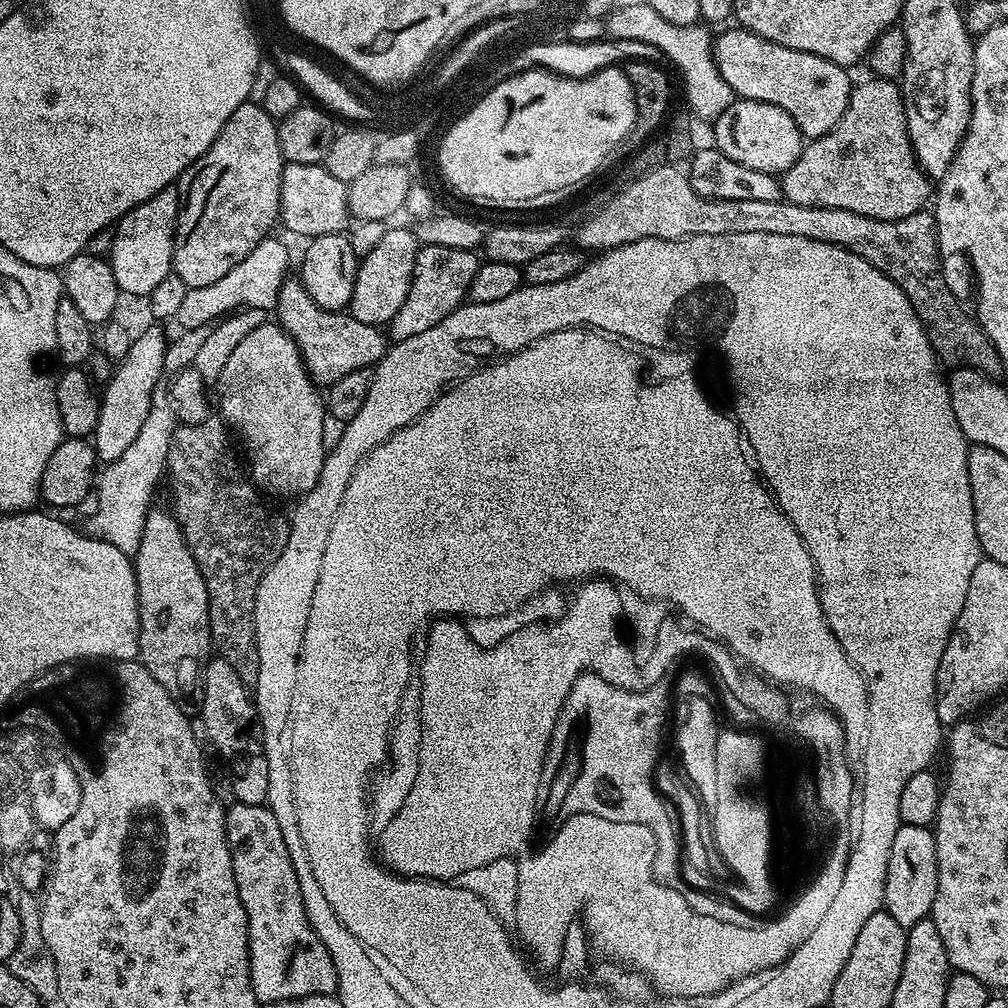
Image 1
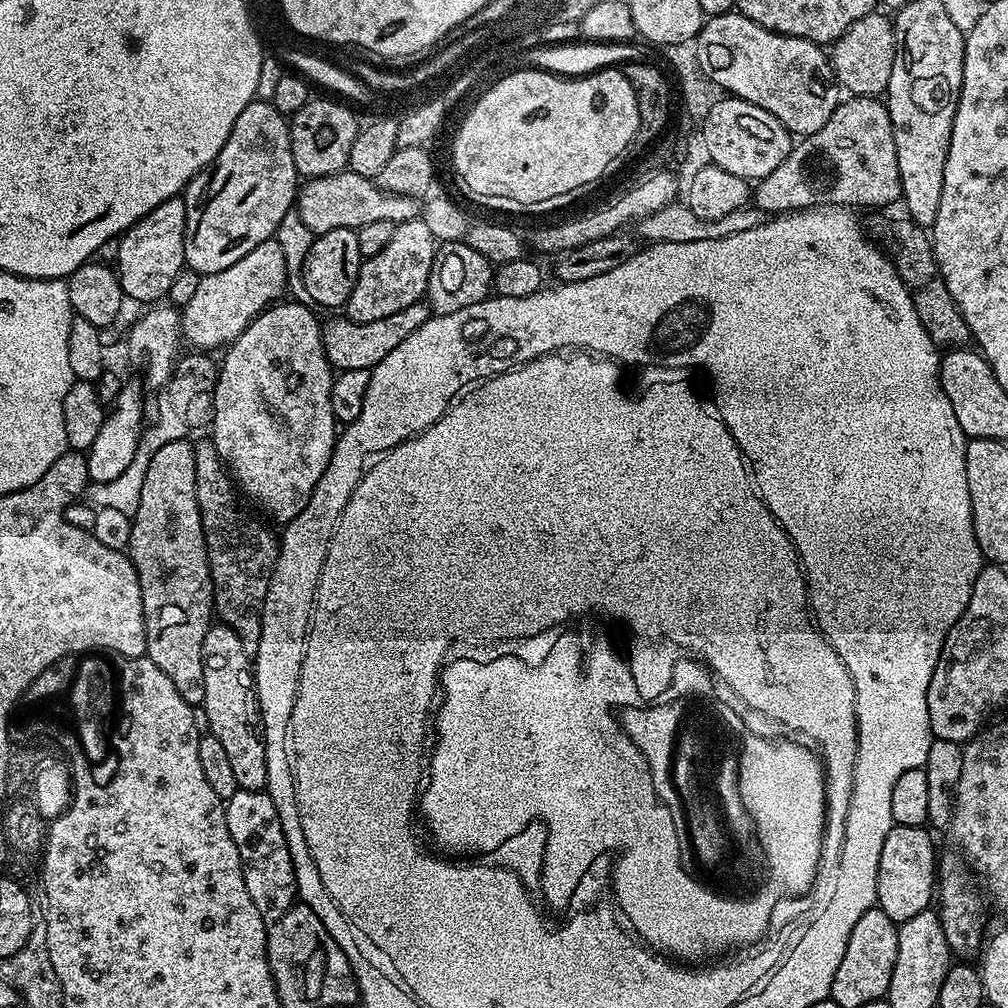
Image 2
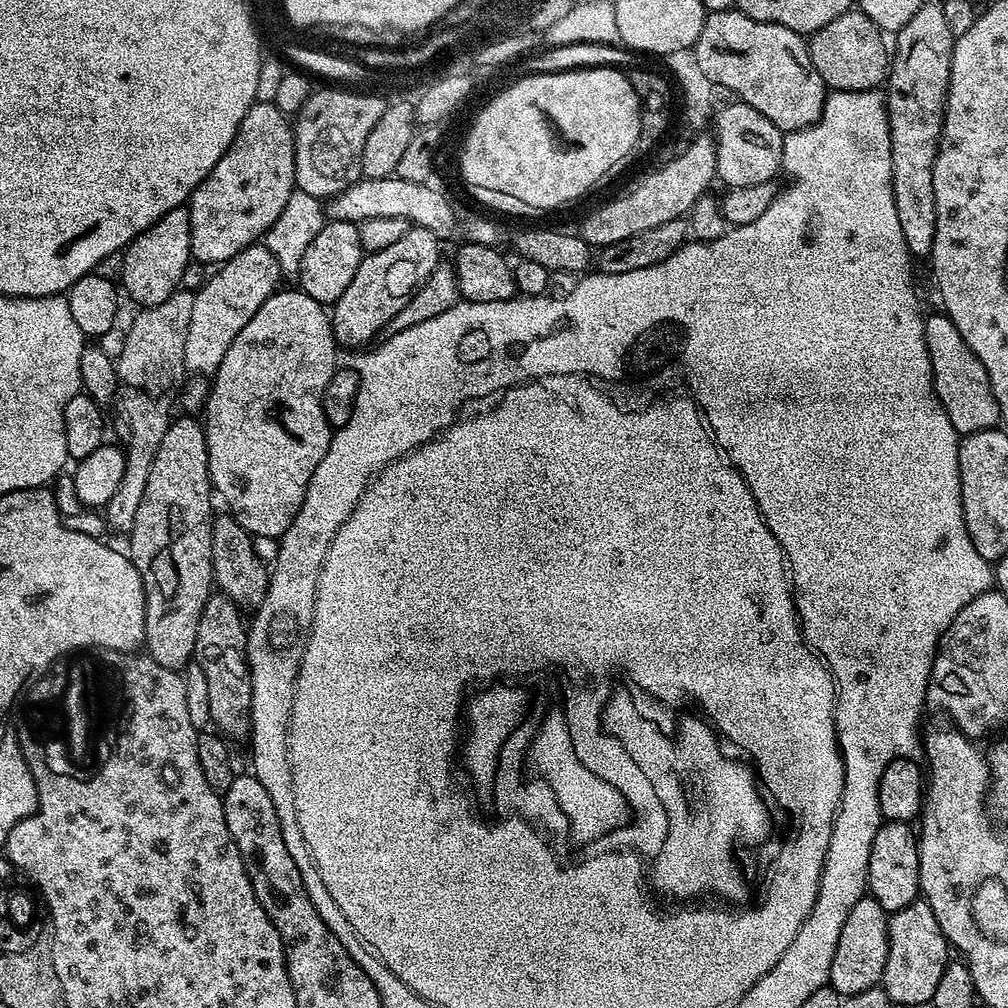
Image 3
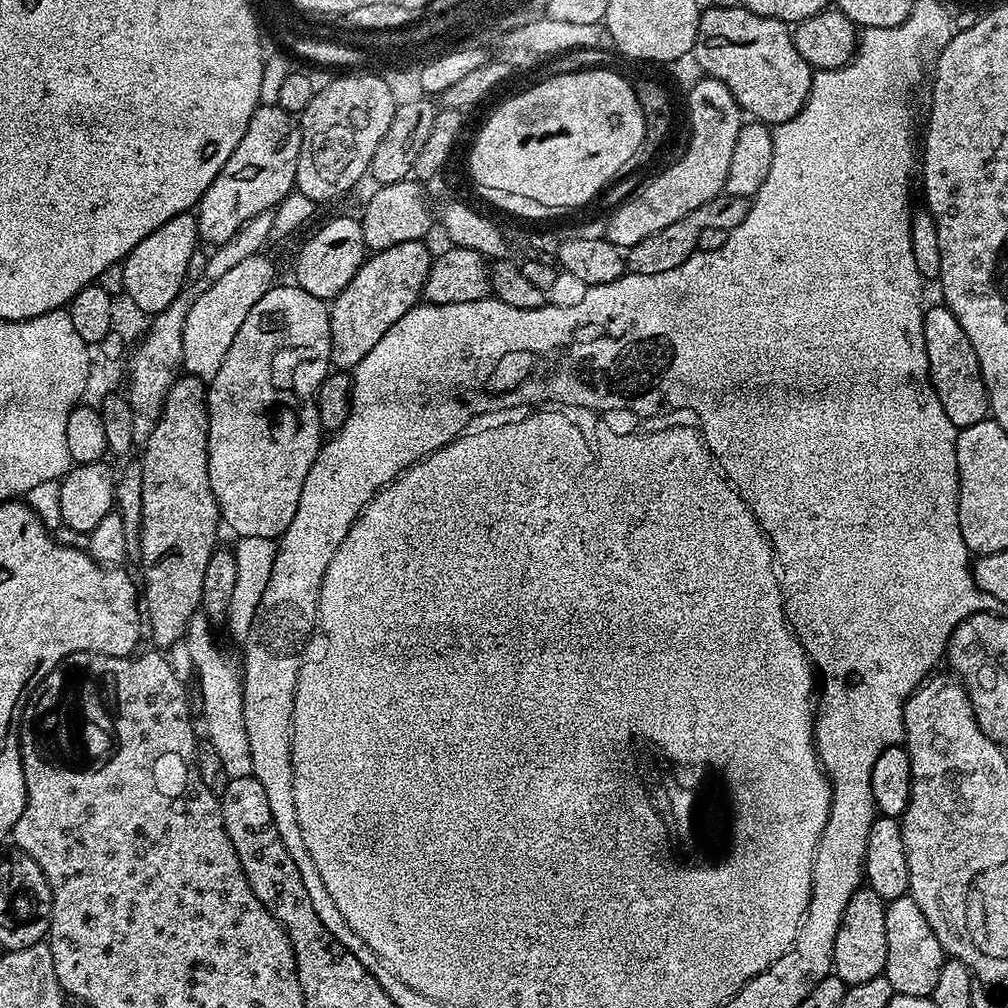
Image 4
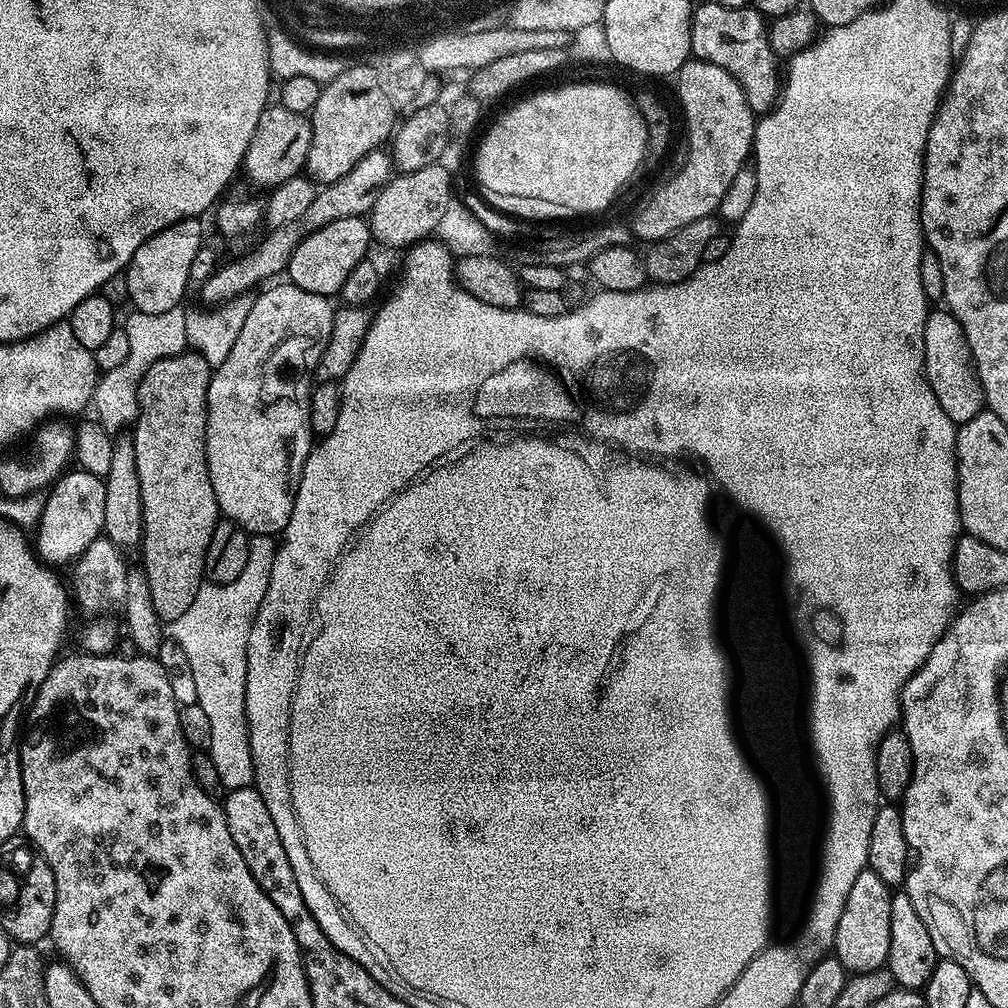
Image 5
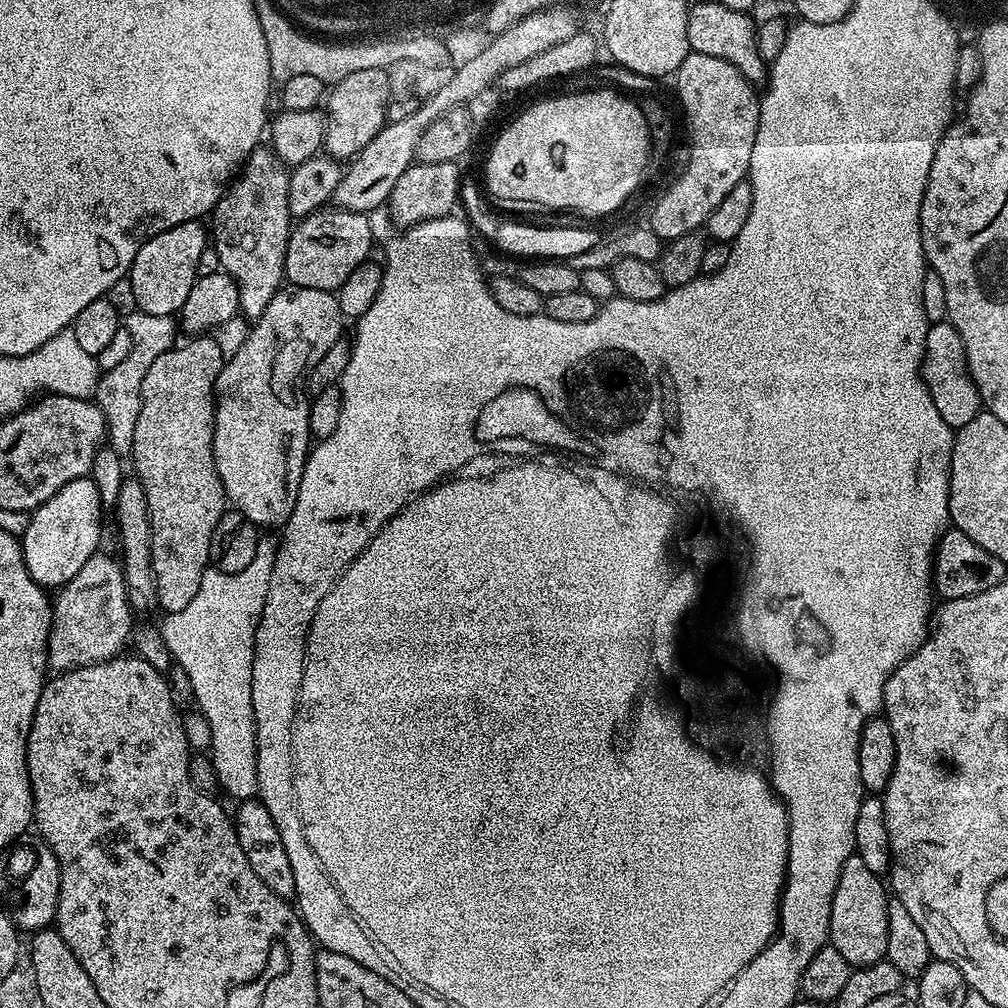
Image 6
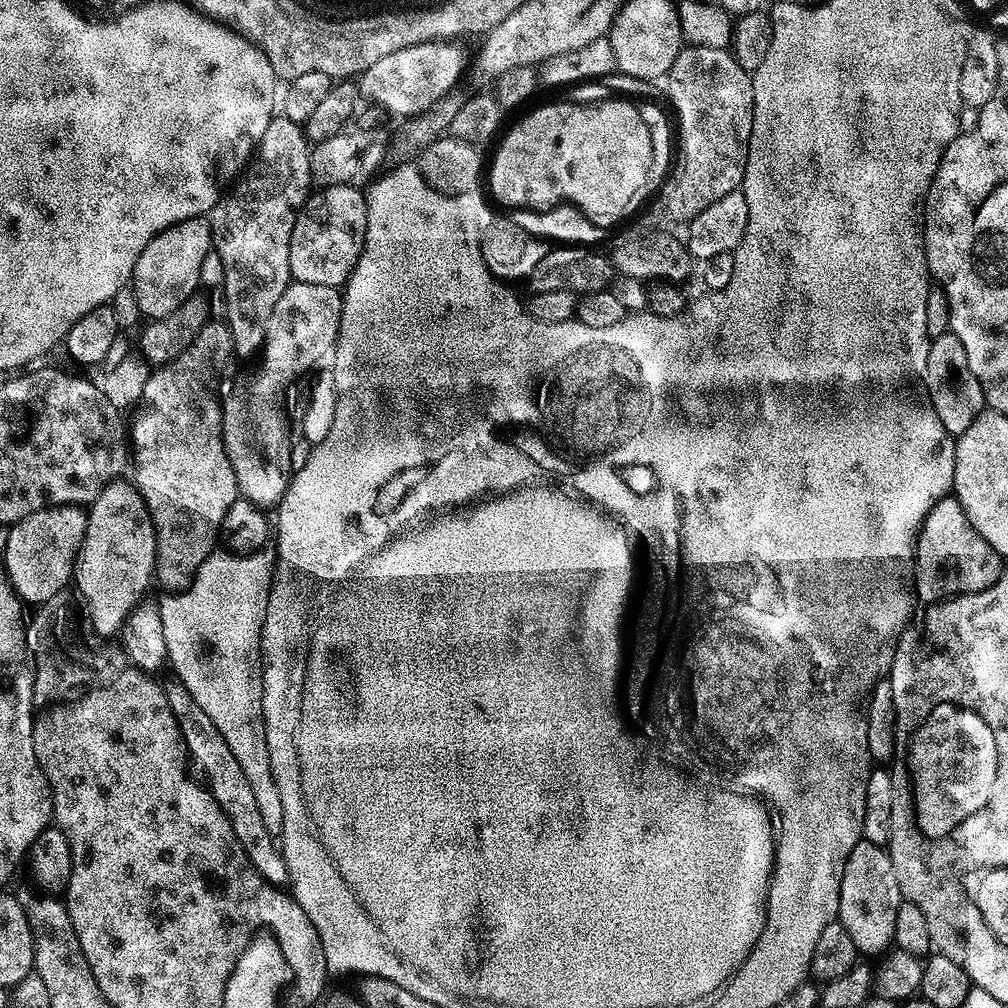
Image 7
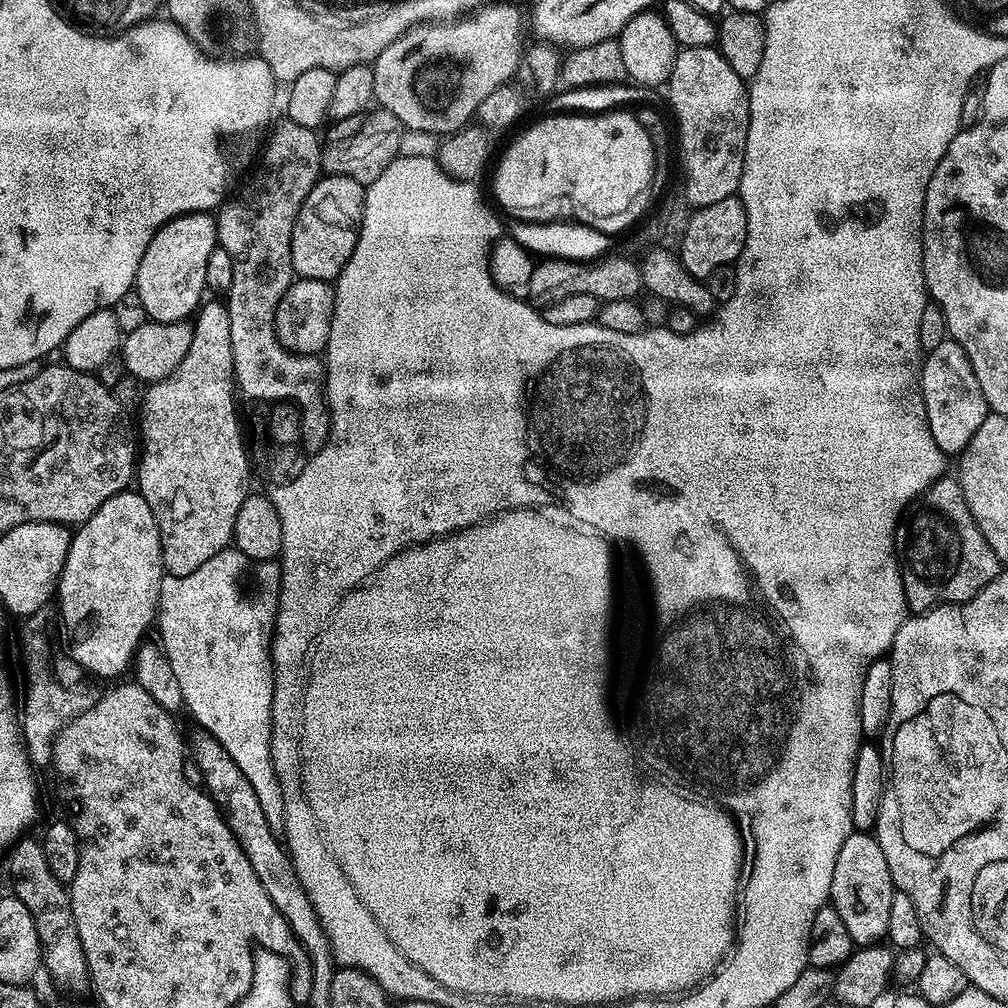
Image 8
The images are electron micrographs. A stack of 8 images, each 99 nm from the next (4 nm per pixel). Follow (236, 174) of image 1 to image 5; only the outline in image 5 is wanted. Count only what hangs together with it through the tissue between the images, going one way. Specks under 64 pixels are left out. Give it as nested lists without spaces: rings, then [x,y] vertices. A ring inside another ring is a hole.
[[[279,102],[269,103],[262,110],[262,118],[258,118],[254,138],[250,138],[242,165],[243,175],[248,175],[250,183],[265,190],[273,190],[288,179],[301,175],[308,162],[311,137],[312,121],[307,115],[294,114],[294,110],[286,110],[286,106]]]

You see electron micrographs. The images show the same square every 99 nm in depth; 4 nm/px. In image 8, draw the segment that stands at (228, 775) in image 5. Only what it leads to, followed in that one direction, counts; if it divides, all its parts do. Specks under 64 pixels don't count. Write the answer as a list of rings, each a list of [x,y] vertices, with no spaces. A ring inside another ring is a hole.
[[[234,546],[223,548],[194,574],[165,575],[160,587],[158,628],[174,678],[182,686],[186,712],[226,748],[245,774],[276,837],[284,834],[284,803],[274,762],[270,762],[270,710],[274,694],[272,631],[280,597],[280,565],[276,560],[257,563],[252,593],[240,592],[240,575],[250,561]]]

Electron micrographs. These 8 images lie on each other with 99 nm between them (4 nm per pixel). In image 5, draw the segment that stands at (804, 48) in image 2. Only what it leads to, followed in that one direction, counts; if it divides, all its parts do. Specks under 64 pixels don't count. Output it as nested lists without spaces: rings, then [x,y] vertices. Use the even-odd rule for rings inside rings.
[[[718,2],[697,3],[692,14],[692,56],[722,66],[742,86],[746,102],[757,114],[771,112],[782,91],[782,68],[776,65],[778,57],[768,41],[768,29],[765,17],[751,6],[726,10]]]

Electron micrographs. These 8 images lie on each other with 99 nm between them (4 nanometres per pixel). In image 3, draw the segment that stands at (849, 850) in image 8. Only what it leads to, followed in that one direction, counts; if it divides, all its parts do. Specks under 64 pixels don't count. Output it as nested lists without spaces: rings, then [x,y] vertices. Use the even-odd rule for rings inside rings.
[[[868,894],[854,902],[850,914],[846,914],[842,934],[838,934],[838,950],[834,950],[828,975],[828,984],[842,998],[862,994],[862,990],[875,988],[883,981],[888,953],[888,917],[889,913],[884,912]]]

